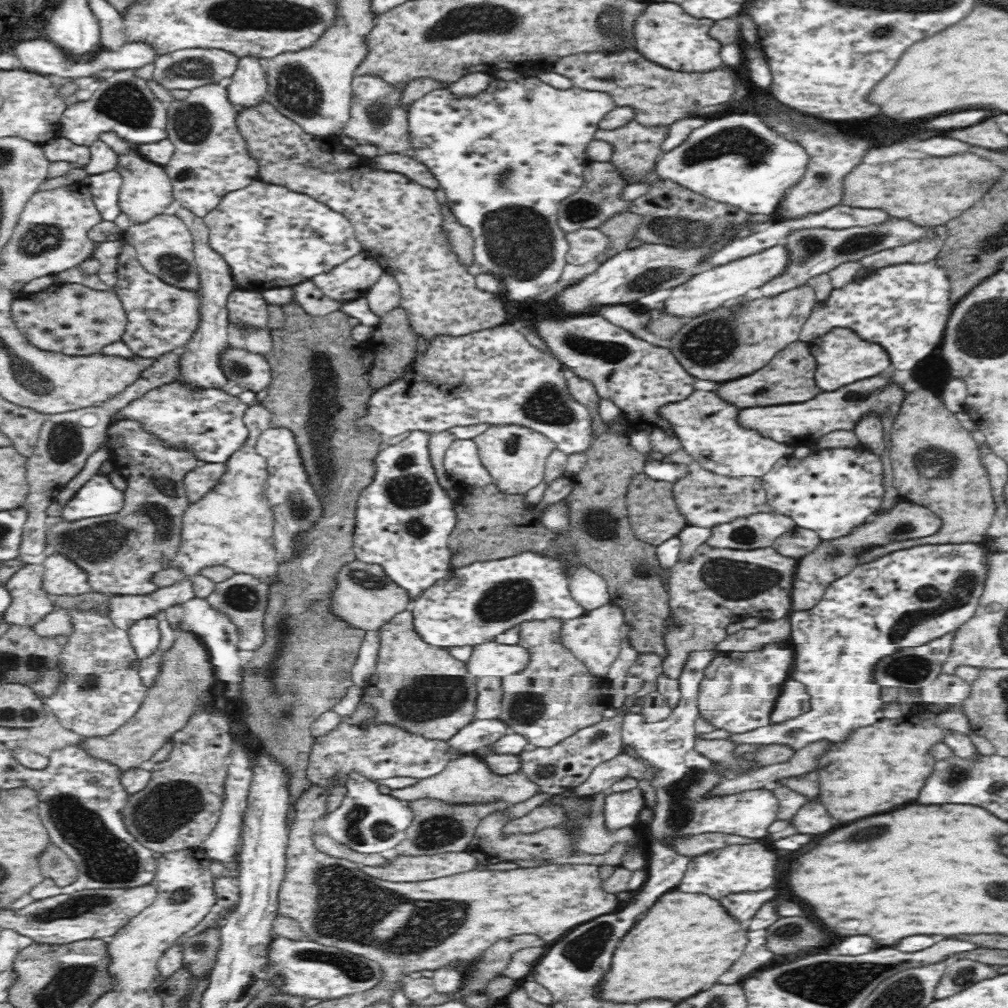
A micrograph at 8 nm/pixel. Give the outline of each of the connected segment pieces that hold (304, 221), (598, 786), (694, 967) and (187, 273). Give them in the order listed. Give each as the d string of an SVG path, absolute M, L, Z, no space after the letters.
M255 180L250 186L227 192L218 206L203 216L209 228L209 245L226 261L232 272L235 291L265 294L272 288L294 287L330 272L332 268L357 256L364 248L358 242L352 223L342 213L314 200L306 193L291 191L277 184Z
M621 753L611 760L602 762L594 768L594 771L574 788L578 796L586 797L597 794L600 791L607 791L614 782L622 778L632 777L634 779L647 778L652 780L653 769L642 760L636 760L632 756Z
M668 892L646 912L642 920L622 938L614 952L612 966L601 982L601 996L612 1002L638 1002L646 998L664 998L678 1004L690 996L704 991L706 986L718 982L718 978L742 956L748 944L748 930L744 930L728 912L722 910L718 900L706 894Z
M162 213L156 214L148 222L131 222L122 233L122 239L134 247L139 264L160 281L180 290L199 292L200 282L193 252L193 238L178 215Z

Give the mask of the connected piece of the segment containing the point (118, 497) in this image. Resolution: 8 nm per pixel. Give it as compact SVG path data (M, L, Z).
M105 472L96 473L78 492L65 504L61 517L64 521L114 515L123 507L125 497L109 480Z

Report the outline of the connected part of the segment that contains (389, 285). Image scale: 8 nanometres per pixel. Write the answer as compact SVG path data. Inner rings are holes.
M384 273L380 280L365 293L365 297L372 312L382 318L399 307L400 285L395 280L395 276Z

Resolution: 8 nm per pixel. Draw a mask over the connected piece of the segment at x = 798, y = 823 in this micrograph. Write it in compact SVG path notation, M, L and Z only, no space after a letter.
M816 800L816 802L808 802L792 818L792 824L802 834L822 834L822 832L832 830L838 822L826 812L826 808L820 804L820 800Z

